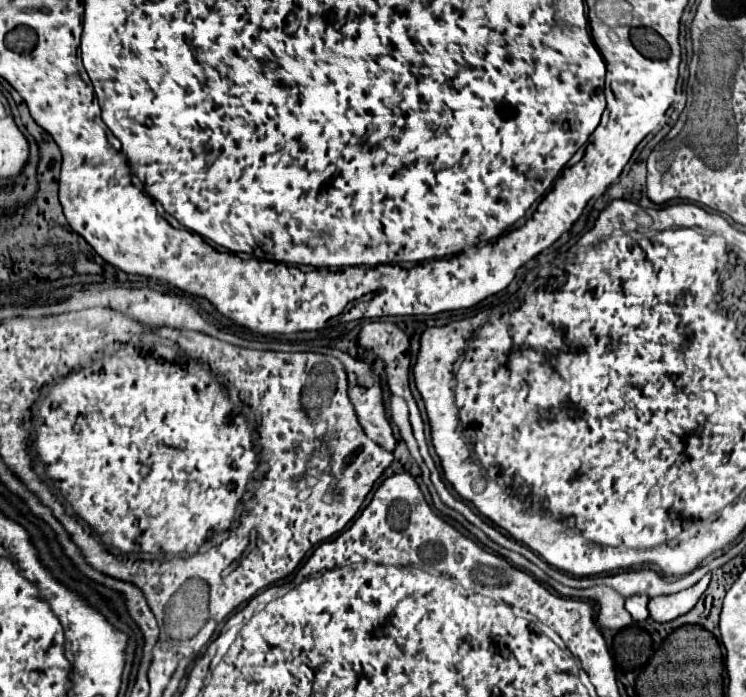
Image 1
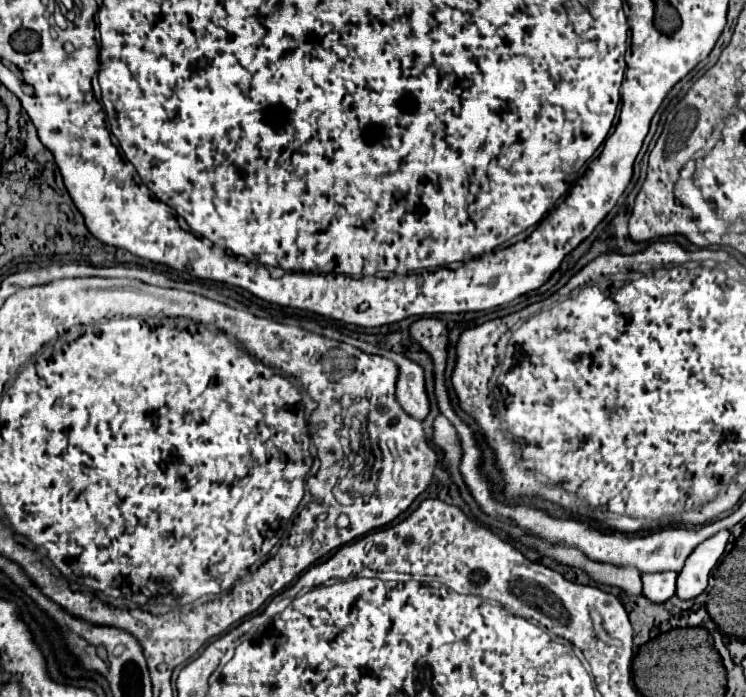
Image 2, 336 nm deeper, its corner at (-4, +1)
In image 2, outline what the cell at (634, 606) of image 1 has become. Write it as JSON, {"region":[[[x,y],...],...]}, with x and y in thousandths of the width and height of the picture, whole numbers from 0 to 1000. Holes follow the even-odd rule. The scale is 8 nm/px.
{"region":[[[877,821],[861,824],[861,852],[874,864],[893,864],[906,849],[906,821]]]}

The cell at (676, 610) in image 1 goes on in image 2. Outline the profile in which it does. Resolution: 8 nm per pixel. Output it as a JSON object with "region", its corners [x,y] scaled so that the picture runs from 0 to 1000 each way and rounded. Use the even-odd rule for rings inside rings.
{"region":[[[962,763],[960,769],[944,775],[944,780],[933,783],[933,792],[922,798],[914,821],[909,824],[909,846],[906,846],[909,858],[925,861],[946,846],[952,818],[962,809],[965,798],[971,795],[976,769],[979,763]]]}

